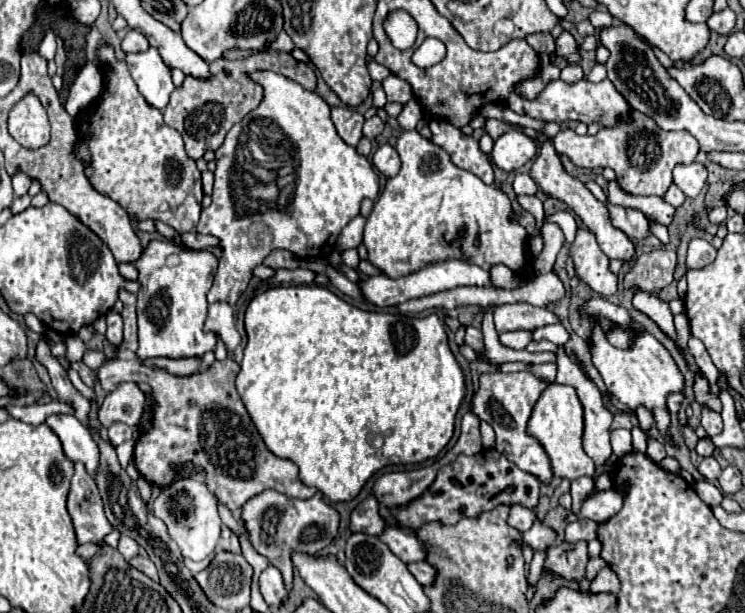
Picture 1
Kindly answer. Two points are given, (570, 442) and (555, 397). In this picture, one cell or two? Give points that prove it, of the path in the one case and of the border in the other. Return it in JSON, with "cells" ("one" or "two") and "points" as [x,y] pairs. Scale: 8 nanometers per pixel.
{"cells":"one","points":[[563,412]]}

